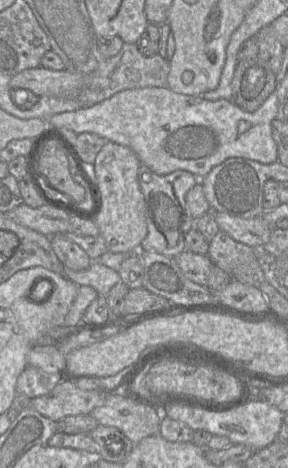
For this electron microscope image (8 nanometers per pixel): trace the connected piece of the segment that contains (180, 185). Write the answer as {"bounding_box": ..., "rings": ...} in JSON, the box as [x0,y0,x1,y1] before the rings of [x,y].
{"bounding_box":[138,165,199,258],"rings":[[[140,165],[138,181],[146,203],[147,235],[139,250],[159,253],[168,258],[175,258],[185,250],[185,236],[195,226],[186,205],[186,195],[199,180],[189,171],[176,170],[168,175],[157,175],[146,165]]]}

